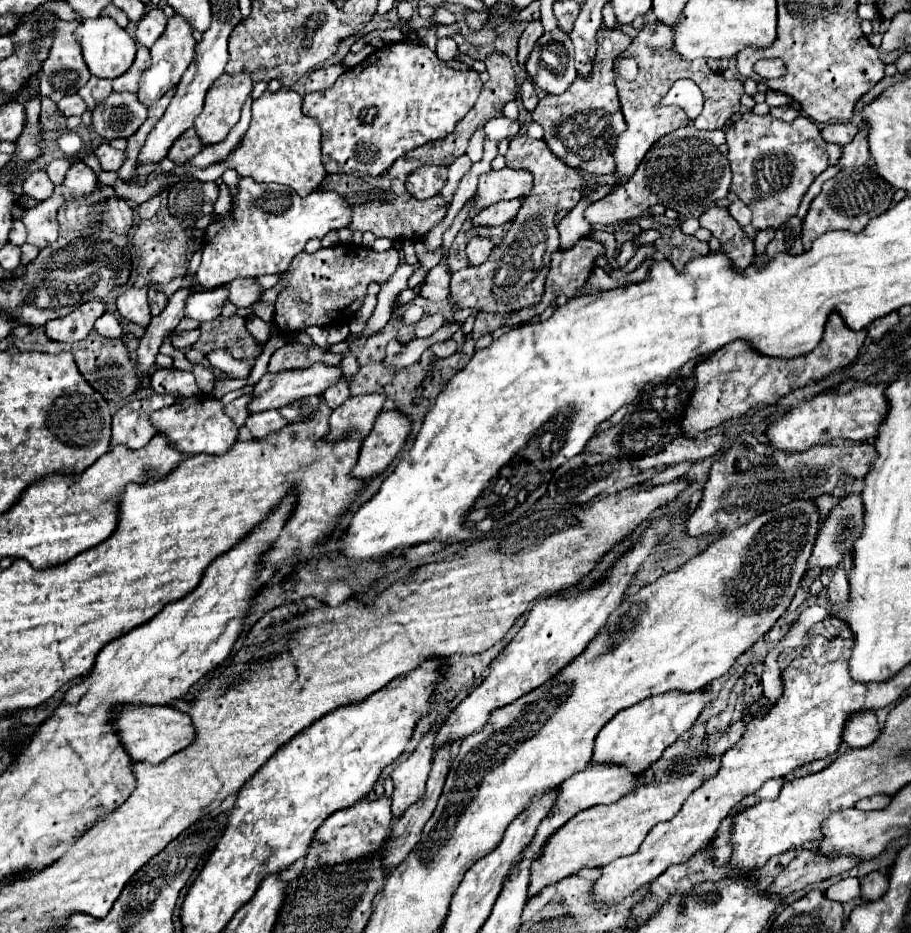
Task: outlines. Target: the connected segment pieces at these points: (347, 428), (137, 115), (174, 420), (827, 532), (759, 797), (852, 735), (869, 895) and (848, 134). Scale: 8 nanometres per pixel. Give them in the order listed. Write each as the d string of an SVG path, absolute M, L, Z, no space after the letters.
M380 393L348 397L340 407L330 415L330 431L324 435L326 441L350 439L352 433L358 433L364 439L374 425L376 415L382 411L386 397Z
M112 91L92 111L92 129L104 139L128 139L146 119L146 109L134 93Z
M202 395L202 399L184 399L182 403L174 403L160 411L154 411L150 415L150 421L156 427L156 433L164 435L170 447L184 455L194 455L194 453L222 455L226 449L234 445L238 435L238 427L234 427L232 419L224 415L222 407L224 405L218 399Z
M846 493L844 497L838 497L838 503L834 505L834 509L828 513L828 517L824 519L822 531L816 539L812 557L808 561L808 571L812 569L836 569L844 557L852 557L854 555L854 543L856 539L862 537L862 529L864 529L864 503L862 503L862 495L860 493Z
M780 777L780 779L770 779L770 781L766 781L764 783L764 787L758 791L758 793L754 793L754 795L750 795L748 797L748 801L750 801L750 805L754 805L754 803L760 803L760 801L764 801L764 799L776 799L778 797L778 793L780 793L780 787L784 785L784 779Z
M868 711L868 713L856 715L856 719L850 719L844 731L844 741L852 749L862 749L862 747L870 747L878 739L878 735L880 735L880 729L878 729L876 715L874 711Z
M872 871L866 877L862 877L860 889L862 889L862 899L864 901L876 901L888 889L888 875L880 873L880 871Z
M836 123L836 125L826 125L822 129L822 137L840 147L848 145L856 137L856 133L858 133L858 127L854 123Z

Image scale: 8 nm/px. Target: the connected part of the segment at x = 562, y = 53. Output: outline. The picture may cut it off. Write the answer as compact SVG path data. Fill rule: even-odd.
M554 29L544 33L536 43L526 61L530 79L546 93L560 95L568 91L576 79L574 69L574 47L568 33Z

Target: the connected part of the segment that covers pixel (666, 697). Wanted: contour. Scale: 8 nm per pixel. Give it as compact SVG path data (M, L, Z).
M698 689L692 693L668 691L664 695L644 699L642 703L636 703L626 711L620 711L598 733L592 763L626 765L632 773L646 771L652 763L660 759L666 747L676 743L676 739L694 725L694 721L710 701L712 701L712 693L706 689Z

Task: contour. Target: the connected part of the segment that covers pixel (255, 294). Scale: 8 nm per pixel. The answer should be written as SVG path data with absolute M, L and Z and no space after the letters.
M238 277L238 279L230 281L226 285L226 289L228 289L228 299L236 307L250 307L264 293L264 289L260 285L256 285L252 279L244 279L244 277Z

